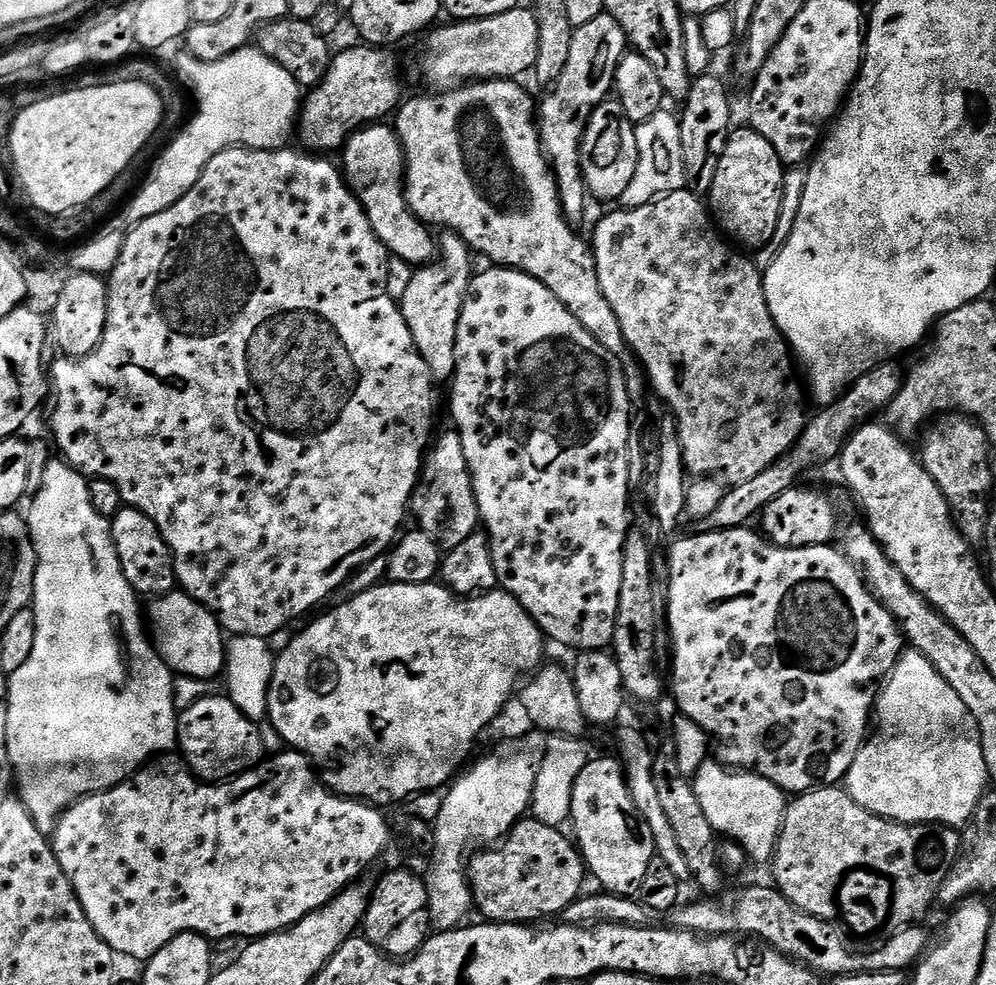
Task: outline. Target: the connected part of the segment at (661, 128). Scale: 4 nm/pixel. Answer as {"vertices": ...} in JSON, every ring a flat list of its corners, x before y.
{"vertices":[[675,115,651,116,644,124,636,125,638,138,638,170,630,180,630,186,622,190,618,204,620,208,637,208,653,204,670,192,682,192,686,188,686,162,682,158,682,130]]}

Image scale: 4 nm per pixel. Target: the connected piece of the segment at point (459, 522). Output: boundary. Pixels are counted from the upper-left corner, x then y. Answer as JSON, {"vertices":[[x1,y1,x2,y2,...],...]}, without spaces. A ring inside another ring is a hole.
{"vertices":[[455,430,442,433,440,441,437,444,435,441,431,449,430,464,431,460,433,476,428,484,428,493,424,496,424,505,420,508,418,528,430,534,441,549,447,550,458,546,458,542,466,542,466,538,481,527,478,502,472,489,472,475,466,462,466,450,462,450,460,433]]}

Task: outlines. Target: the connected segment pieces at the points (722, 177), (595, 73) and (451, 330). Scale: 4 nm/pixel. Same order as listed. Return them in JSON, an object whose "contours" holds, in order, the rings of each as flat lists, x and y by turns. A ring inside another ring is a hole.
{"contours":[[[750,126,743,127,729,133,726,150,718,162,718,172,708,195,708,204,717,225,729,237,736,236,737,245,742,244,740,246,745,249,760,248,780,230,786,168,774,146,762,134]],[[607,14,594,18,590,26,582,26,572,33,570,58,566,70,562,70,556,83,551,85,548,97,538,104,540,138,544,141,544,151,560,188,560,205,569,221,577,222,584,216,584,172,580,169,580,146,584,142,584,130,592,111,609,99,616,82,616,71,625,52,629,51,628,35,618,26,618,22]],[[445,231,439,237,438,248,442,255,435,262,429,262,413,271,410,286,406,286,406,294,398,303,400,312,406,318,406,326,410,326,410,334,414,334,414,342,422,358,426,358,426,366,430,366,433,381,437,385,447,385,456,375,458,318,462,314,468,284,474,275,474,256,468,243,456,232]]]}

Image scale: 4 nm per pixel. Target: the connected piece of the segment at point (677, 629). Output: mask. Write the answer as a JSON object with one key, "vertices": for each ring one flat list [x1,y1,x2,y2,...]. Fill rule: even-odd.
{"vertices":[[745,526,742,528,731,528,730,530,718,530,717,532,702,532,697,531,696,536,684,536,681,540,679,538,671,541,672,549,666,553,666,561,668,566,668,596,666,605,668,605,668,632,672,635,672,680,670,676,670,692,676,695,676,704,681,708,683,715,693,720,694,723,700,727,705,734,713,741,716,740,720,745,715,745,714,756,720,764,727,766,732,770,739,770,742,772,753,772,755,776,766,778,770,782,774,782,774,786,778,786,781,793,799,794,802,792,812,792,816,788,831,788,839,785,841,781,847,777,850,766,854,766,854,758,858,758,860,749,864,747,865,740,870,735,870,725,874,720,874,709,876,701,879,697,882,685,891,676,892,671,896,669,896,663,900,661,900,657,906,648,906,641,904,633,900,630,900,625,897,624,895,618,891,616,887,610,884,609,883,604,877,600,872,589,868,587,865,579,860,574,859,568,855,564,850,563,848,557,844,555,839,547,832,544,815,544,814,546,806,546,805,548,779,548,771,540,765,538,759,531,753,530,751,527]]}

